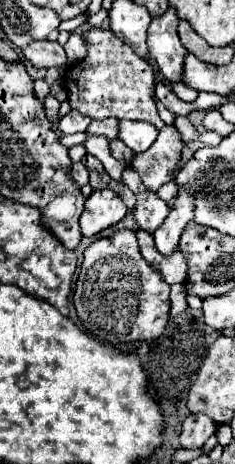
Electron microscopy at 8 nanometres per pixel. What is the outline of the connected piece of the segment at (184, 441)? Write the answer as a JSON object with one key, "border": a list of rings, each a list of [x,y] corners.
{"border":[[[189,414],[183,420],[183,432],[181,432],[181,446],[183,448],[201,448],[209,436],[213,436],[217,430],[217,424],[207,414]]]}

